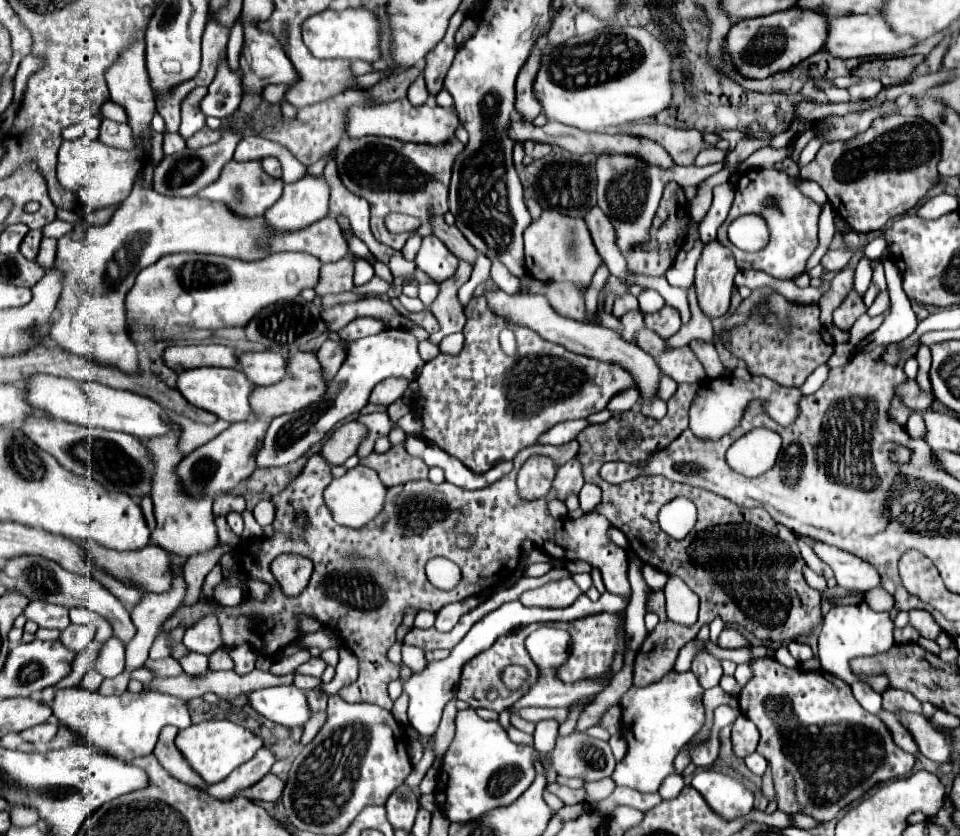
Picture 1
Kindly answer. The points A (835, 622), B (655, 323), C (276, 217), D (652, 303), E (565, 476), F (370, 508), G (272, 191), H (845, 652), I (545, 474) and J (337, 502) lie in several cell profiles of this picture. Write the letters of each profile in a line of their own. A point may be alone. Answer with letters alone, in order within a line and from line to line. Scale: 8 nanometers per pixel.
A H
B
C
D
E
F J
G
I

